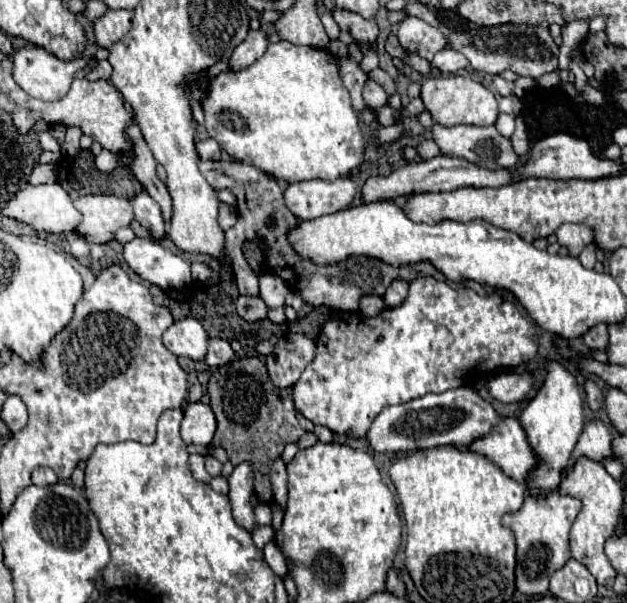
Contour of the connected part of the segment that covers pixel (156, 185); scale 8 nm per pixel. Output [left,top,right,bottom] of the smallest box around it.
[126,123,172,221]

